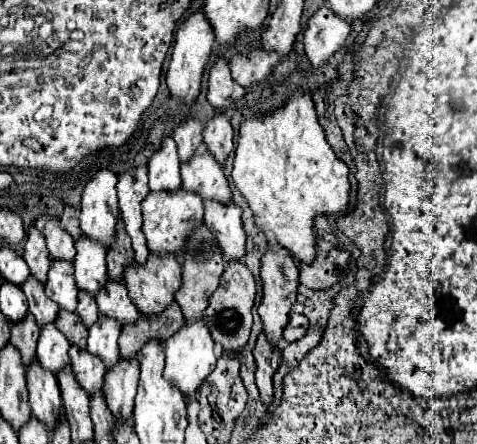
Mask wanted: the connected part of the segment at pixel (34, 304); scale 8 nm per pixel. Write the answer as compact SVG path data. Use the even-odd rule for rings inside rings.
M29 277L23 285L23 293L29 301L29 313L35 317L35 323L39 323L39 327L45 327L47 323L55 321L55 315L59 315L59 305L45 295L43 285L39 281Z

